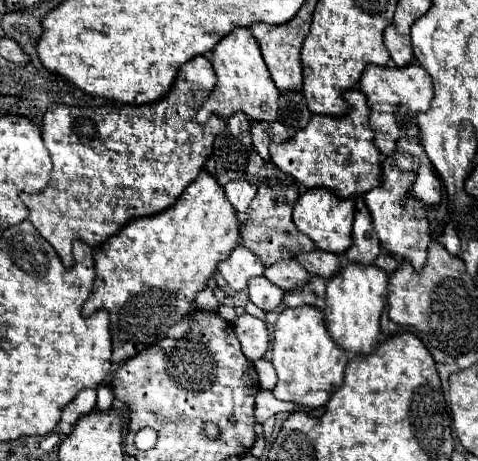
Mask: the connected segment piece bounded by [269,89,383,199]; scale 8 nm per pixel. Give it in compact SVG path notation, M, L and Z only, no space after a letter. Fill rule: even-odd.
M359 89L345 93L345 101L351 105L343 117L313 115L307 127L295 133L281 145L271 145L271 161L287 175L293 175L305 189L331 189L337 197L351 199L381 185L381 153L373 143L373 131L369 127L367 97Z

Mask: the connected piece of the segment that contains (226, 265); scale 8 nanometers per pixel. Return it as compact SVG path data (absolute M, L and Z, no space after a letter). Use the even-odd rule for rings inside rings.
M239 245L229 259L221 261L217 271L225 277L227 285L235 291L243 291L251 277L261 277L265 271L265 265L259 261L255 253L251 253L247 247Z

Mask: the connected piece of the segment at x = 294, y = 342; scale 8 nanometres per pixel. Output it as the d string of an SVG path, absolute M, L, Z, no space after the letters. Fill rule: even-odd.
M303 305L295 309L287 307L279 315L273 331L273 353L271 353L271 363L279 377L273 395L279 401L297 403L301 411L313 411L323 407L333 395L331 389L343 383L343 371L347 361L349 355L343 349L339 349L327 333L323 311L311 305Z

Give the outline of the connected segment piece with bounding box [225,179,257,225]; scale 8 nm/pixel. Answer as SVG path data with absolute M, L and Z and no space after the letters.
M247 179L229 181L225 185L225 197L233 205L233 209L237 213L237 219L239 219L239 225L245 225L245 221L247 221L247 209L251 205L255 193L257 193L257 187L251 181L247 181Z

